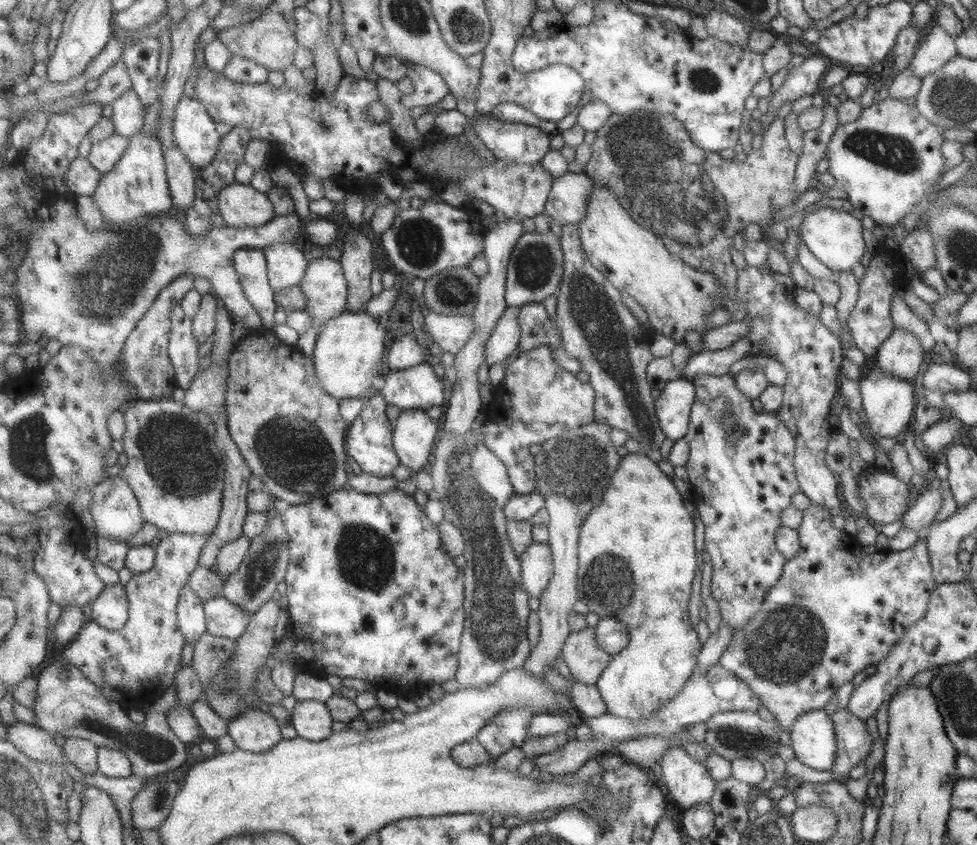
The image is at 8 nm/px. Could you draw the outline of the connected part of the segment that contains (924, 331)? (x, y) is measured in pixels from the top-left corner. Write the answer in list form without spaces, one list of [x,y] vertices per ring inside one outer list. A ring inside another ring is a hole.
[[[897,293],[891,298],[891,320],[894,321],[896,327],[912,331],[913,335],[919,338],[925,352],[935,347],[936,341],[926,321],[914,314]]]

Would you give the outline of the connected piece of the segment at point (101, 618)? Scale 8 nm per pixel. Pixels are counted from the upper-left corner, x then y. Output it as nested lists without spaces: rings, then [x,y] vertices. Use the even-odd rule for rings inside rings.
[[[110,584],[93,602],[93,618],[110,630],[122,630],[131,619],[131,600],[127,585]]]

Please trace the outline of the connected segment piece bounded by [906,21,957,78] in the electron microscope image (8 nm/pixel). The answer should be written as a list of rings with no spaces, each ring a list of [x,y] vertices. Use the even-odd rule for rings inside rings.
[[[932,21],[918,45],[914,59],[906,70],[920,75],[934,72],[938,67],[957,56],[955,36],[952,36],[938,22]]]

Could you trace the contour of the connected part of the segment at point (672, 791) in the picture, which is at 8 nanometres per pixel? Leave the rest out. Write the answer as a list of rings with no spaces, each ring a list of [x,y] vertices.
[[[682,746],[671,748],[663,756],[660,765],[663,772],[661,786],[678,807],[687,809],[711,800],[717,781]]]

